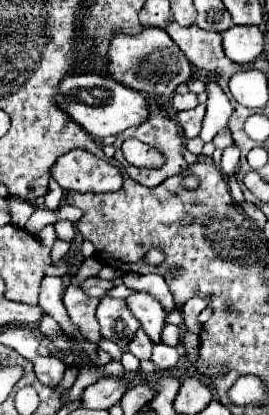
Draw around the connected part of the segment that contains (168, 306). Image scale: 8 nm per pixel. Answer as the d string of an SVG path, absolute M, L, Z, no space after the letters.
M125 273L123 277L123 285L127 285L129 289L135 289L135 291L149 291L153 293L155 299L159 299L159 303L163 305L165 311L171 311L175 309L175 301L169 293L169 287L165 283L165 279L161 275L139 275L139 273Z

